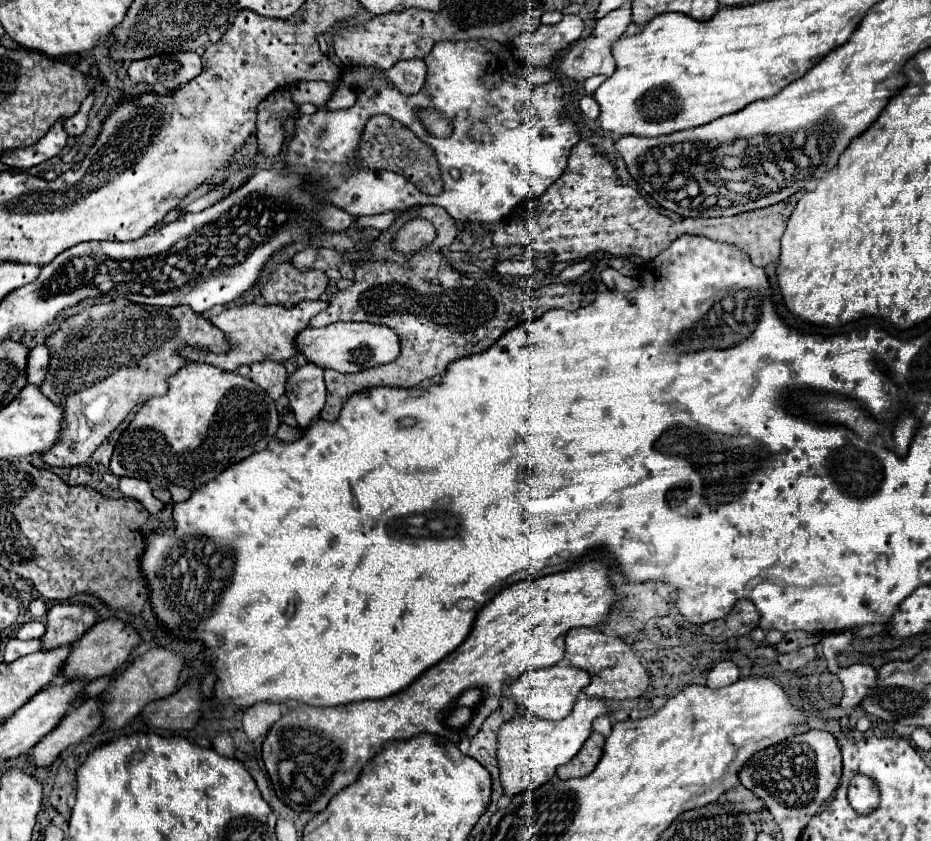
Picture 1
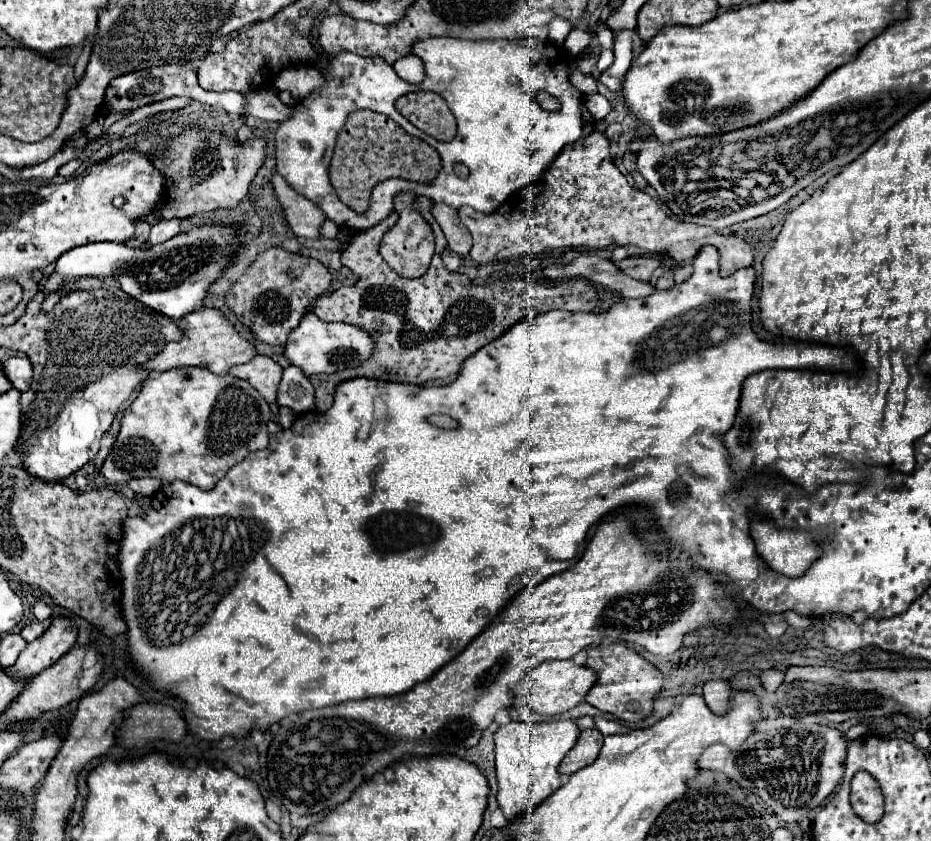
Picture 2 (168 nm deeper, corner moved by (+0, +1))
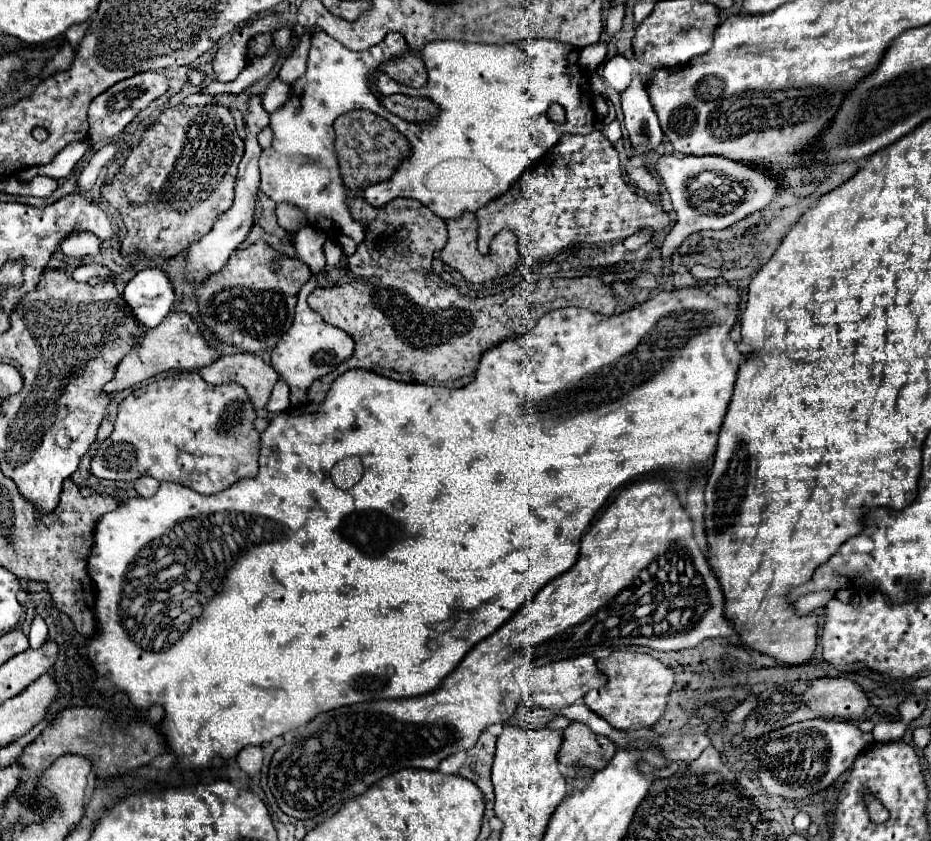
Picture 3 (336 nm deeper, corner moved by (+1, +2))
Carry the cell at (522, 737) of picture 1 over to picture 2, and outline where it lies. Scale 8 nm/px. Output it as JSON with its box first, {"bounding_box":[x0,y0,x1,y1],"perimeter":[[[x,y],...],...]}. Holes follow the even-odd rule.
{"bounding_box":[494,720,578,820],"perimeter":[[[554,720],[540,724],[508,722],[494,734],[496,740],[496,776],[498,776],[498,806],[506,820],[514,820],[520,814],[528,814],[548,798],[556,786],[562,784],[558,764],[572,750],[578,728],[574,720]]]}

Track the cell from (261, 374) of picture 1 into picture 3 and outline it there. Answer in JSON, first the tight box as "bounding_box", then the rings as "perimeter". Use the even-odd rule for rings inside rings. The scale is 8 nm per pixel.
{"bounding_box":[199,353,279,409],"perimeter":[[[237,353],[237,355],[221,357],[211,367],[203,367],[199,375],[207,383],[215,383],[215,385],[227,381],[235,381],[243,385],[257,409],[267,407],[273,385],[279,379],[279,373],[271,365],[267,365],[259,355],[253,353]]]}

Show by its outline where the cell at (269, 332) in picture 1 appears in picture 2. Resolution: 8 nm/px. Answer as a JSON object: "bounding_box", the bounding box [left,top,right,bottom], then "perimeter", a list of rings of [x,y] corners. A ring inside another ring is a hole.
{"bounding_box":[144,308,256,374],"perimeter":[[[200,308],[184,316],[178,326],[182,328],[182,338],[178,342],[168,342],[164,350],[160,350],[154,358],[150,358],[144,364],[144,370],[150,372],[164,372],[172,368],[182,368],[182,366],[206,366],[214,374],[228,374],[228,368],[236,364],[244,364],[256,356],[256,350],[252,344],[248,344],[236,330],[234,326],[222,318],[220,310],[214,308]]]}

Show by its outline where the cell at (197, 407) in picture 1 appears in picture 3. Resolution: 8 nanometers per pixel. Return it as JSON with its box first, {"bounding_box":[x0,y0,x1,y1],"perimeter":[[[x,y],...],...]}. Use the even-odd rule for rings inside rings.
{"bounding_box":[91,371,261,495],"perimeter":[[[181,371],[133,391],[119,403],[115,429],[109,441],[105,439],[99,445],[97,455],[91,461],[91,473],[101,479],[117,481],[135,481],[149,475],[157,481],[187,485],[201,495],[219,493],[243,477],[257,475],[261,433],[253,425],[255,419],[255,405],[251,403],[243,385],[211,385],[197,371]]]}

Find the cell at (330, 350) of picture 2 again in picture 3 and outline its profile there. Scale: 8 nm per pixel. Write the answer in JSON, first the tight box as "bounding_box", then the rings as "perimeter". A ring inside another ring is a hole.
{"bounding_box":[271,277,355,405],"perimeter":[[[311,277],[311,281],[299,291],[299,295],[297,295],[297,315],[295,315],[295,321],[293,321],[291,329],[279,339],[277,347],[271,351],[271,365],[273,365],[273,369],[291,387],[291,399],[293,399],[291,405],[303,403],[299,399],[305,399],[307,387],[315,379],[319,379],[319,377],[327,375],[329,371],[333,371],[335,367],[339,367],[341,361],[349,359],[353,355],[353,347],[355,347],[351,335],[347,335],[343,329],[339,329],[335,325],[323,323],[323,317],[321,315],[315,315],[315,311],[307,305],[307,295],[315,287],[317,287],[315,277]]]}

